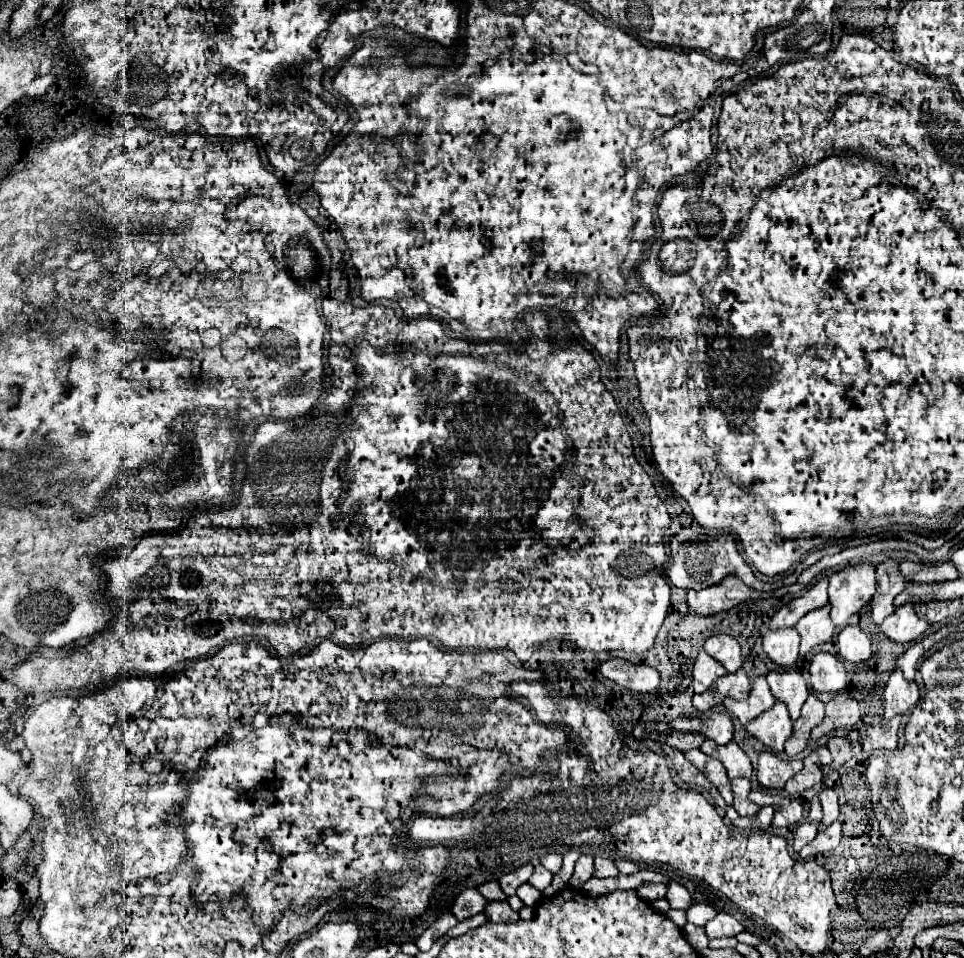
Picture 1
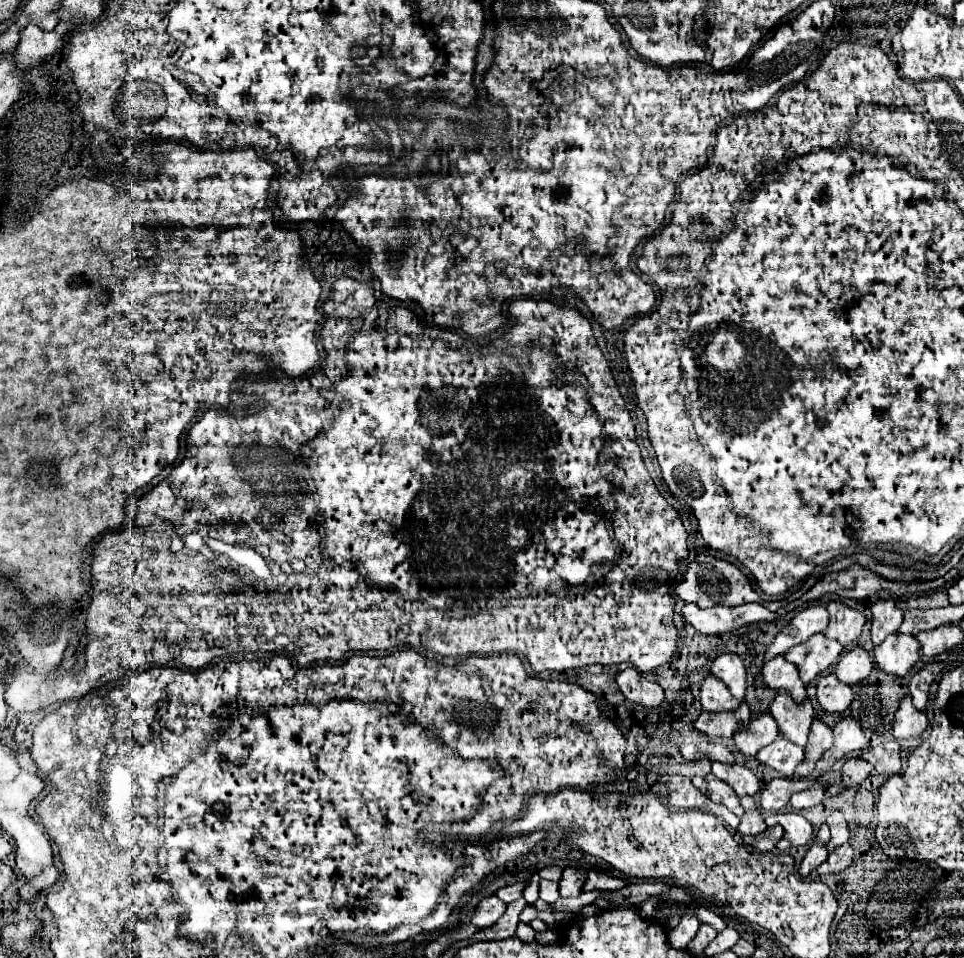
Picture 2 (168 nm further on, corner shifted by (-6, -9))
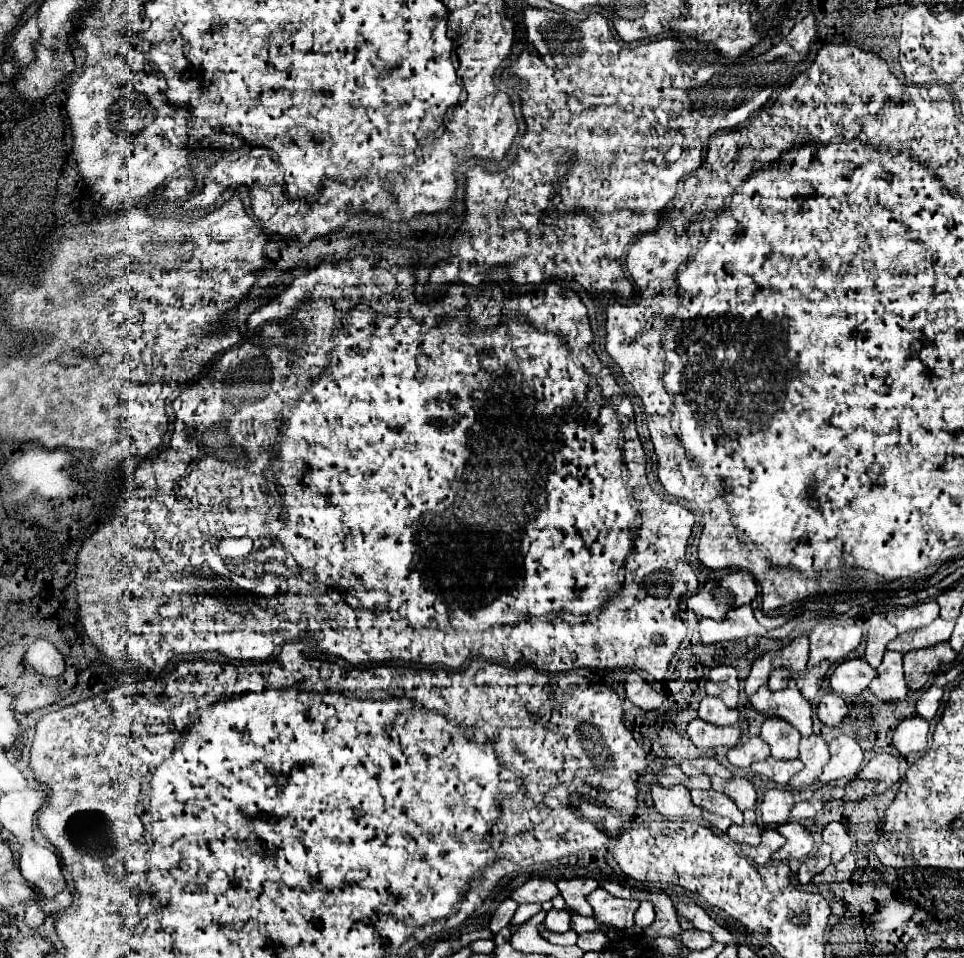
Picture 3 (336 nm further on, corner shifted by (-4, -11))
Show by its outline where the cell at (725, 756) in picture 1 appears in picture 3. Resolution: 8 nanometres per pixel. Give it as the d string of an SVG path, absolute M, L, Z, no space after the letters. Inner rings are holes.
M712 777L712 789L728 795L740 811L754 809L754 805L756 805L756 791L748 779L736 779L734 777L734 779L724 781L720 777Z

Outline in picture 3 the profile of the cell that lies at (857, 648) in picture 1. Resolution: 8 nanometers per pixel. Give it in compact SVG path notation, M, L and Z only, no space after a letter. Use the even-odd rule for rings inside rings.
M846 659L834 669L830 677L830 687L838 697L852 697L860 695L874 677L876 671L868 667L864 659Z

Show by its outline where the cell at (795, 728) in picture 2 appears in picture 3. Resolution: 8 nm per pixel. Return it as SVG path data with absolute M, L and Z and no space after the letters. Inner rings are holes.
M766 719L760 739L770 745L770 755L774 759L798 759L800 735L792 727L786 727L782 719Z

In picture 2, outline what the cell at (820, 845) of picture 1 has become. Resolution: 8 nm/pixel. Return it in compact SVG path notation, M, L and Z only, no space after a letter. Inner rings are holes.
M844 843L844 845L840 845L840 847L836 847L830 855L828 855L828 859L820 865L820 867L816 867L814 871L812 871L812 875L826 875L826 873L838 873L838 871L842 871L842 869L846 869L850 863L852 863L852 857L854 857L854 851L852 851L852 847L850 847L850 843Z

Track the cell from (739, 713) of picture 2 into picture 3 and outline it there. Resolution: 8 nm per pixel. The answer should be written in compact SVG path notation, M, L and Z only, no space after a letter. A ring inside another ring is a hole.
M692 719L686 727L688 739L696 747L734 747L740 739L738 727L714 727L710 723L704 723L702 719Z

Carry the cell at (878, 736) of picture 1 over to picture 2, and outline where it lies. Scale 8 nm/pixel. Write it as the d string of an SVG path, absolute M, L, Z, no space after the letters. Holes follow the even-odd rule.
M894 740L878 745L869 752L872 754L870 757L878 763L873 764L875 773L884 774L885 777L888 777L901 771L901 751Z

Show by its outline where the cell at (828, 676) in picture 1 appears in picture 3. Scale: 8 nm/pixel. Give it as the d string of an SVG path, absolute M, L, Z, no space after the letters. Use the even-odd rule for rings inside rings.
M826 693L818 701L816 715L822 721L822 725L826 725L830 729L838 727L842 723L842 719L846 717L846 713L848 713L846 701L844 699L838 699L838 695L834 695L834 693Z

